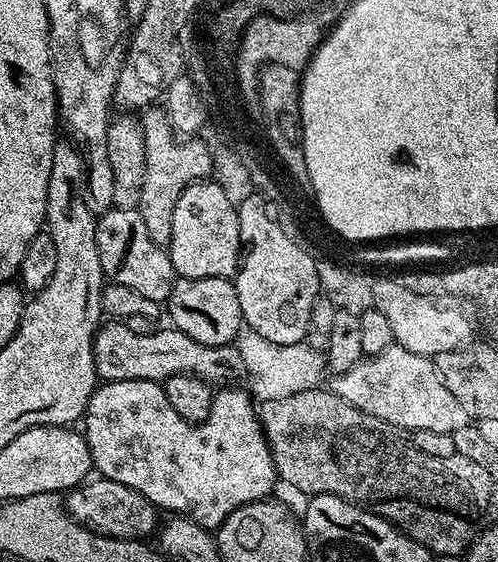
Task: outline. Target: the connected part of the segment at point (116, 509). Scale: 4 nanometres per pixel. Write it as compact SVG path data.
M101 477L97 481L90 480L80 487L68 490L63 508L72 517L82 530L93 535L100 535L105 539L116 539L118 541L136 541L138 539L149 539L158 532L159 510L152 505L139 491L131 491L131 487L123 487L123 483L115 483L111 479Z

